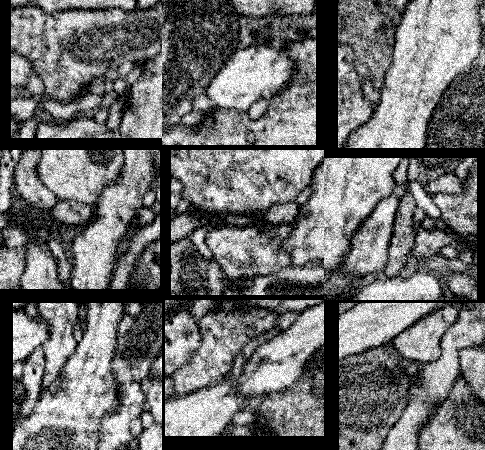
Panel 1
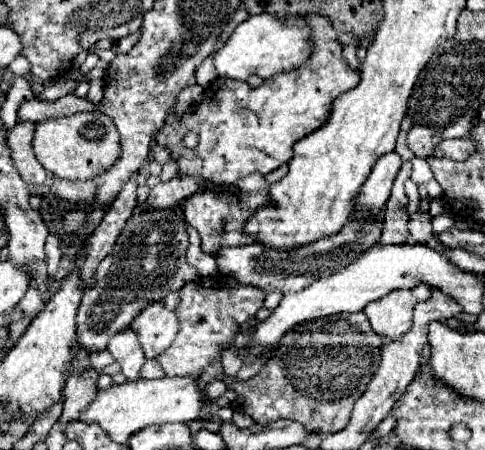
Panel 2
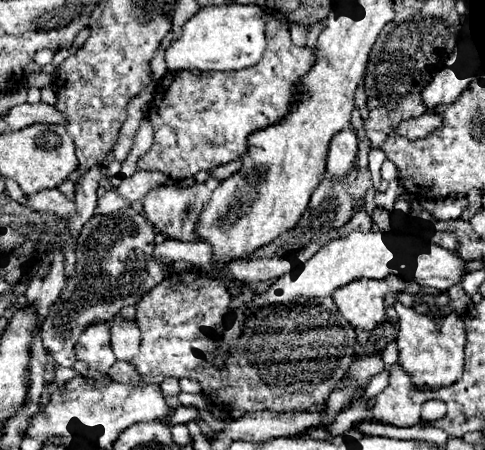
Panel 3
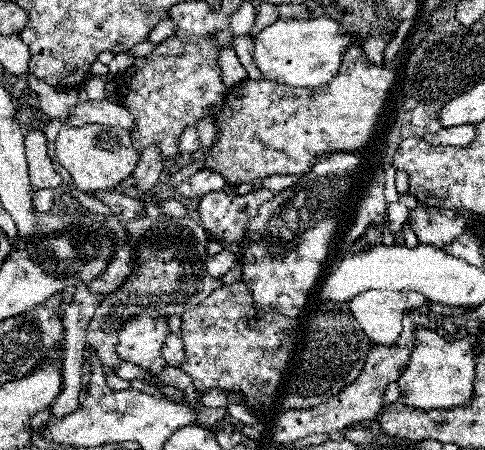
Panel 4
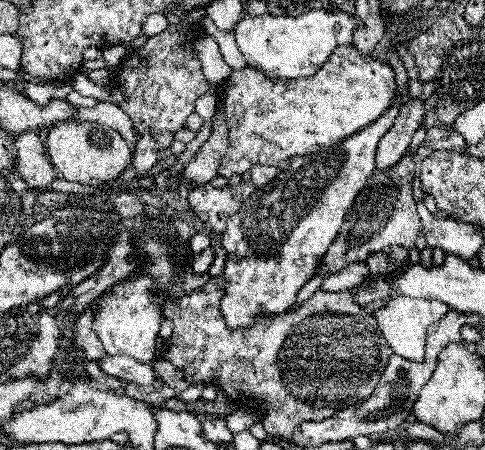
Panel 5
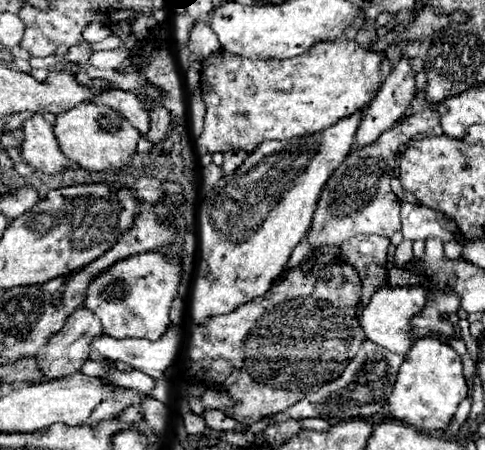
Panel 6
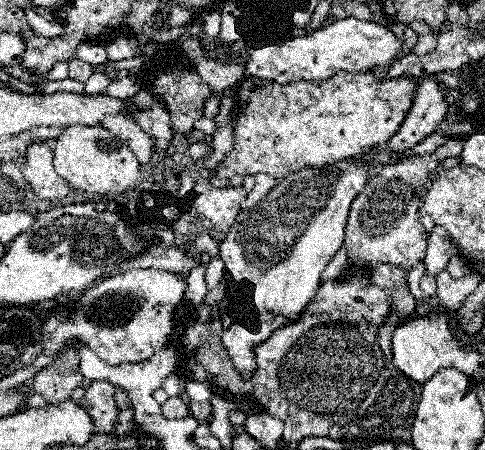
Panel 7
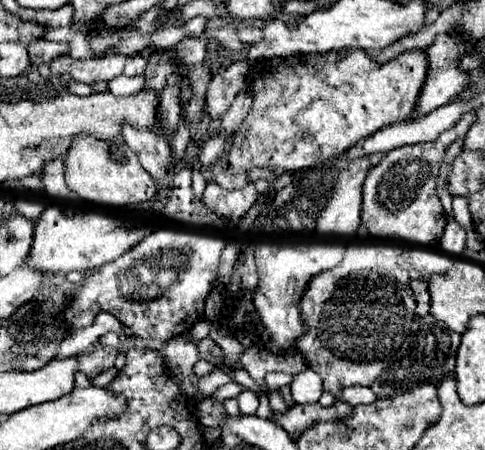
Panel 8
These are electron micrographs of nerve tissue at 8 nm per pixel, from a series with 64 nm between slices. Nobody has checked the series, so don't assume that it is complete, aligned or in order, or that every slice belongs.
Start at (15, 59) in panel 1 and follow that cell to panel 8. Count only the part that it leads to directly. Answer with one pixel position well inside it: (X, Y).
(13, 59)

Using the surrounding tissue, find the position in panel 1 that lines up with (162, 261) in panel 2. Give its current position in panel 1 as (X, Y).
(186, 290)

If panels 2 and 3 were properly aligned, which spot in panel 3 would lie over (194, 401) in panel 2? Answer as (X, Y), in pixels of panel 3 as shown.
(167, 399)

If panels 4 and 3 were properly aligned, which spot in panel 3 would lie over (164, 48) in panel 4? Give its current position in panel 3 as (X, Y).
(97, 45)

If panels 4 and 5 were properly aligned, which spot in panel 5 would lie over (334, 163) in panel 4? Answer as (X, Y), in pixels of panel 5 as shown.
(312, 153)

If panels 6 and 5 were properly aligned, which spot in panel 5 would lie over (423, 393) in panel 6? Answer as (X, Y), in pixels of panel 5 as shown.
(447, 406)

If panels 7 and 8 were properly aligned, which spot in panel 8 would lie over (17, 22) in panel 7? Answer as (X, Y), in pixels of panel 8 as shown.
(17, 30)

